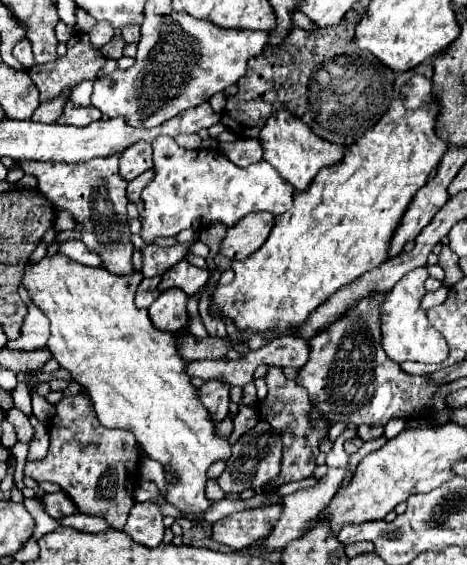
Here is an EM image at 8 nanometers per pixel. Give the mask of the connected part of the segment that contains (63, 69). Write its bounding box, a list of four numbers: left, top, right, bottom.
[28,33,106,101]

